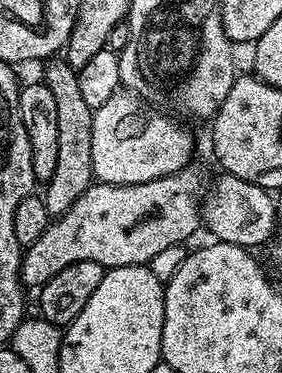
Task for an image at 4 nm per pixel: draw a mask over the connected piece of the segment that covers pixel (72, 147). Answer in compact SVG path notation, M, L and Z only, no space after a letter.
M54 59L46 67L44 83L56 99L56 120L59 128L57 131L56 171L53 172L52 179L45 182L44 196L50 216L55 218L62 216L64 211L68 211L68 207L72 207L72 203L76 203L76 199L80 199L80 195L84 195L86 188L95 180L92 171L94 110L88 107L88 103L84 103L77 72L68 62L64 59Z

